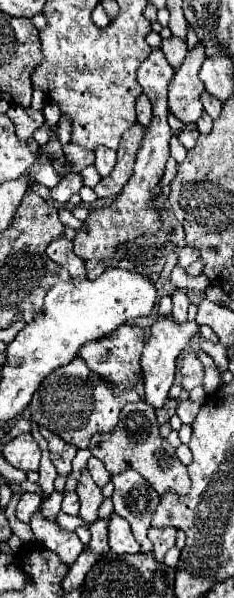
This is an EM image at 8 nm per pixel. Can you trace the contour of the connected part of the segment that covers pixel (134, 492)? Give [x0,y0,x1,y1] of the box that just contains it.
[112,469,160,553]

